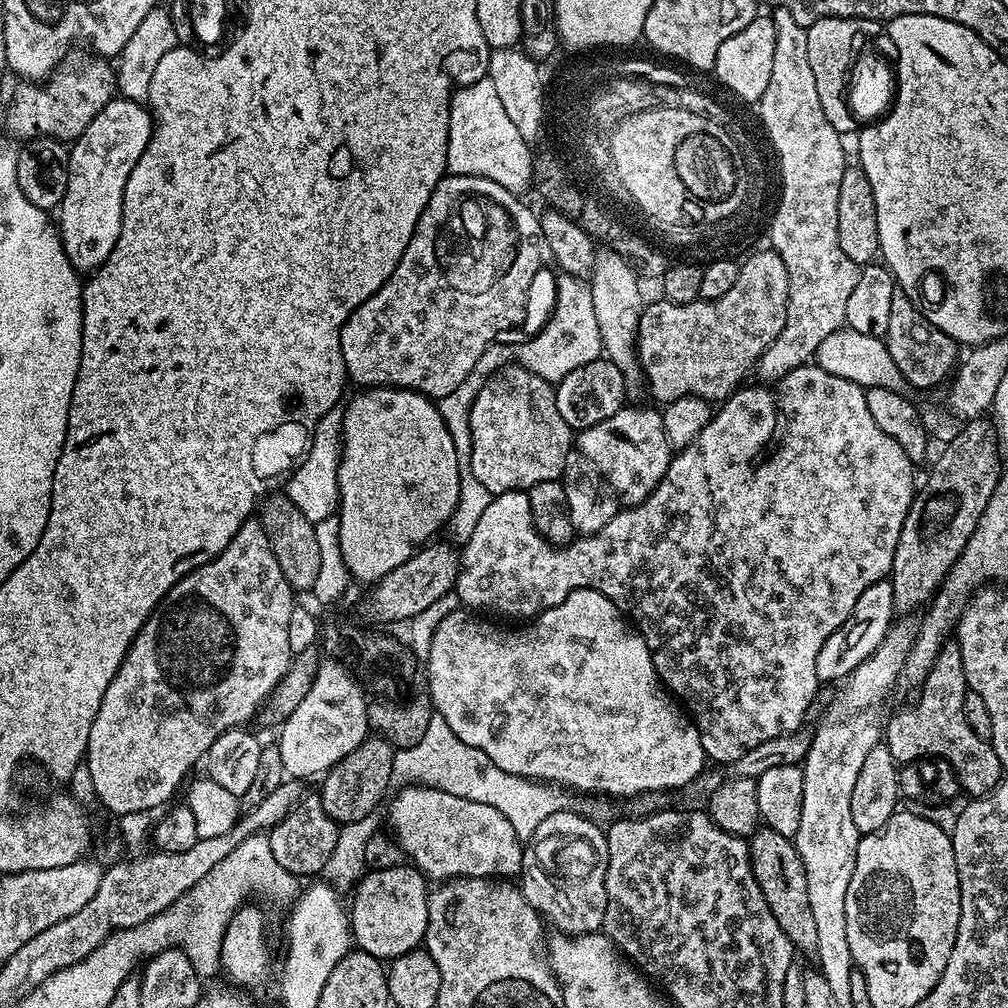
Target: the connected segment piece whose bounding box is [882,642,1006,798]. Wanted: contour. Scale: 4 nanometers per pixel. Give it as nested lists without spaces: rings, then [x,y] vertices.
[[[945,643],[924,683],[915,693],[916,701],[887,717],[882,736],[897,765],[912,766],[925,758],[937,756],[937,761],[948,764],[956,772],[961,789],[969,797],[979,798],[998,787],[1006,769],[1000,764],[991,743],[978,738],[978,734],[970,730],[970,722],[966,722],[964,699],[968,692],[959,643]]]

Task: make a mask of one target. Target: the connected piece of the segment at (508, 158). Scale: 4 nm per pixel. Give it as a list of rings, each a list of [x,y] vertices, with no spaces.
[[[484,77],[476,84],[459,87],[453,93],[449,110],[446,170],[453,176],[490,178],[506,190],[523,195],[534,180],[534,154],[503,108],[494,82]]]

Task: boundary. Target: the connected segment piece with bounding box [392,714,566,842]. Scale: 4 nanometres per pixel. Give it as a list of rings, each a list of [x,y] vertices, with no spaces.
[[[434,714],[430,718],[430,724],[417,745],[409,748],[396,748],[392,767],[392,783],[396,786],[423,785],[426,788],[437,788],[454,794],[458,798],[477,800],[486,806],[494,806],[494,810],[506,814],[510,826],[514,826],[514,834],[518,834],[518,838],[522,842],[531,841],[534,830],[538,830],[538,826],[542,826],[542,822],[546,822],[546,818],[550,818],[550,814],[563,812],[566,808],[564,796],[560,793],[563,791],[548,792],[547,783],[526,782],[523,776],[509,776],[508,772],[498,767],[485,752],[474,746],[466,746],[466,742],[462,742],[462,738],[458,738],[454,734],[454,730],[450,730],[450,726],[446,726],[446,718],[442,718],[438,714]]]

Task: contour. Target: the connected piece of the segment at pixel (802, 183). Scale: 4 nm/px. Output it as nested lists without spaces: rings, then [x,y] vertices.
[[[776,8],[771,17],[776,31],[774,70],[770,70],[770,86],[766,86],[766,94],[761,96],[758,117],[770,136],[775,136],[784,160],[787,192],[784,193],[780,216],[776,216],[776,227],[770,230],[770,248],[780,255],[782,262],[786,262],[788,313],[782,334],[770,342],[758,361],[758,373],[764,382],[780,380],[790,374],[790,370],[809,363],[815,357],[818,346],[830,334],[845,327],[846,301],[854,291],[861,269],[861,265],[846,258],[846,254],[842,254],[842,246],[838,246],[838,186],[842,186],[842,174],[846,167],[844,144],[840,141],[843,140],[841,133],[836,132],[830,122],[826,122],[826,114],[822,114],[822,102],[818,102],[818,85],[814,82],[814,70],[810,70],[810,58],[806,54],[805,25],[794,22],[794,14],[785,8]]]

